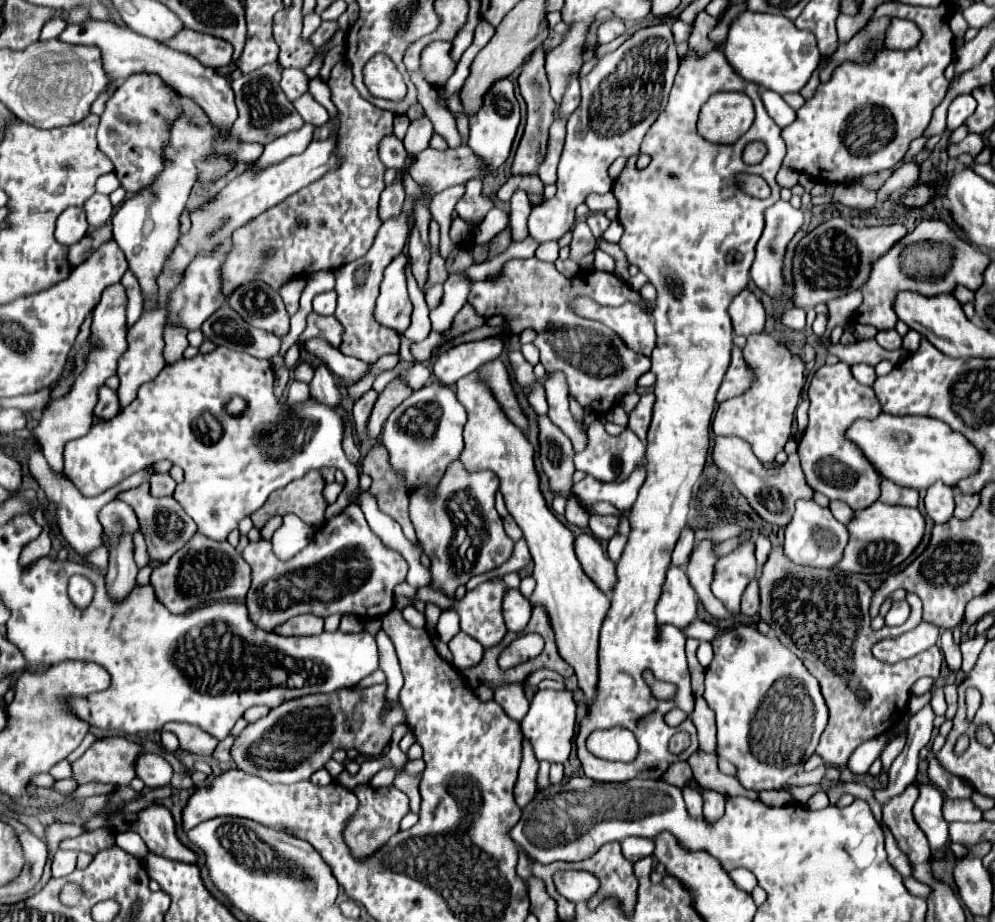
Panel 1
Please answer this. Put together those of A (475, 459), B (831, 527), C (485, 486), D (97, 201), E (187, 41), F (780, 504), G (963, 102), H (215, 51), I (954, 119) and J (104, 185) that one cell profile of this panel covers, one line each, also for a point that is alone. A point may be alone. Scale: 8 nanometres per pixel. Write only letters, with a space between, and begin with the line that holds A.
A
B
C
D
E H
F
G I
J

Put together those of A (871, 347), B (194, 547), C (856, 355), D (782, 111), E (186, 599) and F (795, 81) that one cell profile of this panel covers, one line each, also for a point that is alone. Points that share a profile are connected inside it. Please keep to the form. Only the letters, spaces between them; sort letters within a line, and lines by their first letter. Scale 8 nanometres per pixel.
A C
B E
D
F

